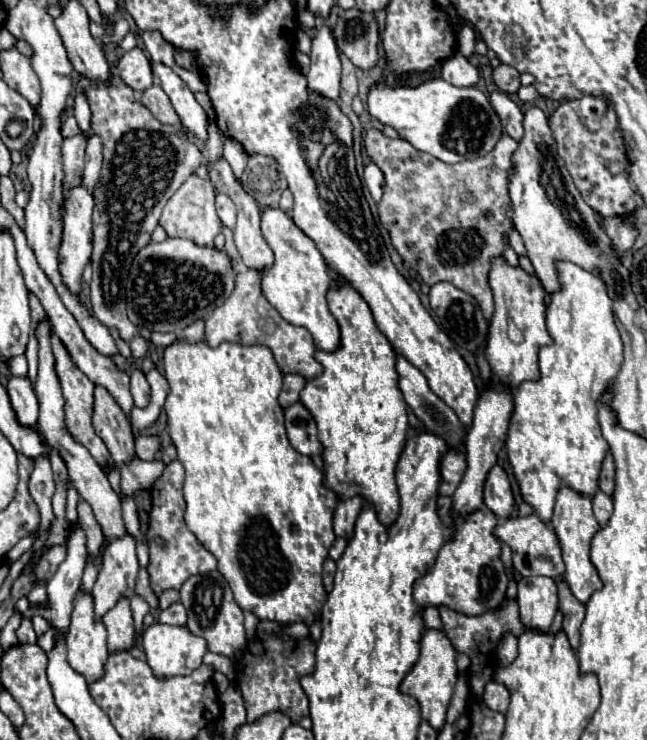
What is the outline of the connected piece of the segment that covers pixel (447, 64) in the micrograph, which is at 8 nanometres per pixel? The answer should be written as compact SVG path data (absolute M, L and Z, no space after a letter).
M455 50L453 56L443 60L441 78L461 88L461 86L475 86L479 80L479 74L477 74L477 68L459 50Z

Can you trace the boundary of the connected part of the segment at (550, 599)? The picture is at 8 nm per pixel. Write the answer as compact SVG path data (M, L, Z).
M521 578L517 592L521 620L527 628L547 632L557 612L557 586L553 578Z

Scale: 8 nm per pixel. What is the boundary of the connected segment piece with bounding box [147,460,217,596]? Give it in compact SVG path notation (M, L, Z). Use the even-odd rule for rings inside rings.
M173 460L171 464L165 466L163 474L151 486L149 530L153 532L153 536L163 538L163 542L165 542L165 546L159 546L157 542L149 544L149 558L151 560L149 560L147 572L151 578L151 588L157 596L167 588L179 590L183 586L183 582L193 574L211 572L217 568L215 556L195 538L195 534L191 534L191 530L187 528L187 524L183 520L183 512L185 512L185 500L183 500L183 492L181 492L183 478L185 478L185 470L183 470L181 462Z

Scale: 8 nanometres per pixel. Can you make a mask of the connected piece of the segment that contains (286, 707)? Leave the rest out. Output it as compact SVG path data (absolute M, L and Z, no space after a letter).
M261 620L257 624L255 636L247 644L247 650L253 654L253 658L243 658L237 670L237 686L245 700L247 722L253 722L273 710L285 712L291 718L291 722L299 722L303 716L309 714L309 700L303 694L299 678L303 674L313 672L317 644L309 636L303 640L281 638L283 630L285 626L279 622Z

